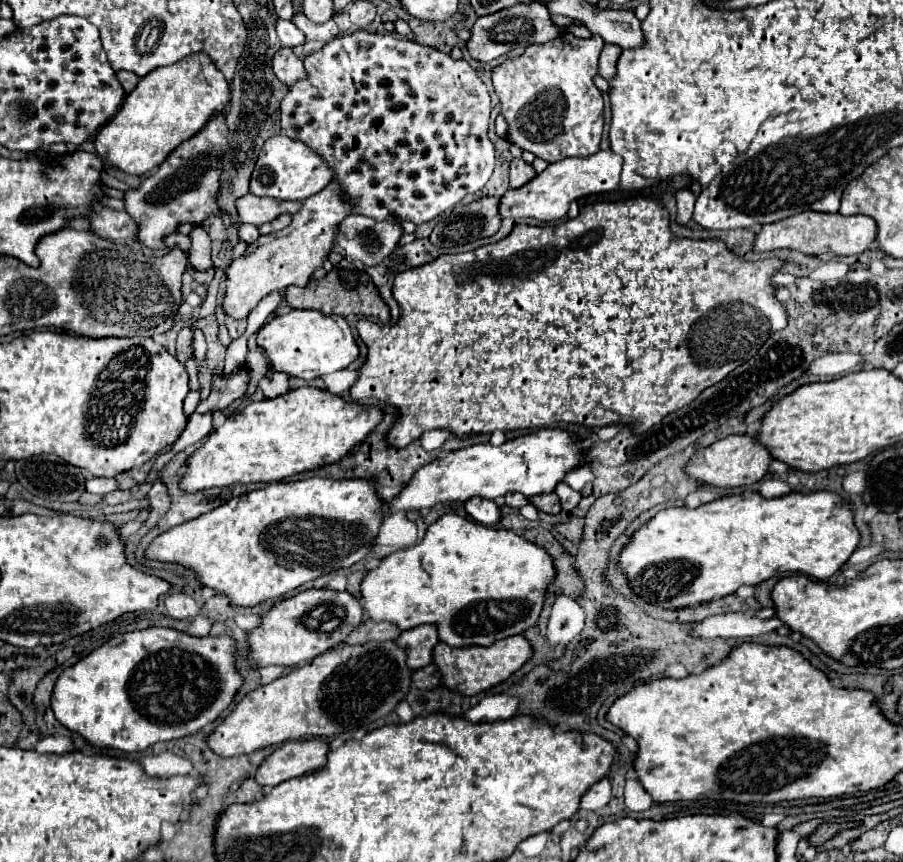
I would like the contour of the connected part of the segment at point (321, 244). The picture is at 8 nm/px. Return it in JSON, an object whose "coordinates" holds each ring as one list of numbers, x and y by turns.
{"coordinates":[[328,184,318,196,304,200,302,210,294,214,292,224,280,232,260,236,252,242,244,256,232,260,226,268,226,292,222,298,222,310,234,320,246,320,258,302,270,292,282,292,286,286,306,286,312,272,322,266,334,244,336,226,350,216,350,206,340,198,336,184]]}

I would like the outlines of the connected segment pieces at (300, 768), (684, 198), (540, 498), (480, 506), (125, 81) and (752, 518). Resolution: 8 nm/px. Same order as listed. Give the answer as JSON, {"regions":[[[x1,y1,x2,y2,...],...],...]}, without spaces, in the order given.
{"regions":[[[292,740,274,750,256,770,260,786,278,786,284,780,314,772,326,764,328,744,322,740]],[[680,190,678,194,675,194,676,208,678,208,678,214,676,214,676,222,680,225,686,225,690,218,692,218,694,212,694,194,690,190]],[[550,492,550,494,538,494,538,496,530,496,530,502,546,512,546,514,558,514,562,508,560,508,560,500,556,496,556,492]],[[474,498,474,500,468,500,466,504,466,512,480,524,486,524,486,526,492,526,500,520,500,508,494,500,486,500,486,498]],[[126,70,116,72,116,76,118,76,118,80,120,80,120,84,122,84,124,92,132,92,132,88,134,88,134,86,138,84,138,80,140,80,134,72,126,72]],[[742,492,722,496,694,510,660,510,630,536,630,542,618,556,618,570,626,576,630,588,634,588,634,594,650,604,658,604,660,608,678,610,710,602,714,598,724,598,734,594,742,584,756,586,784,572,798,572,816,580,828,580,844,566,858,542,860,534,854,526,852,510,838,494,790,492,780,498,764,498,758,492]]]}

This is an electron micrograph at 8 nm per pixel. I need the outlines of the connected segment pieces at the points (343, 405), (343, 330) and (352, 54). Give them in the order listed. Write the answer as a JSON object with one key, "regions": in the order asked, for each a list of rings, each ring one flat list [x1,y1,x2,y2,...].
{"regions":[[[294,388,278,398,266,398,260,402,250,402,238,414,226,416,224,424,216,426,208,440,186,460,186,472,180,478,178,486,184,492,202,492,210,488,224,488,232,484,250,484,250,482,280,482,294,474,314,470,320,464,334,464,342,460,356,444,360,444,366,434,382,420,382,412,376,406,348,404,340,396,328,394,318,388]],[[290,310,288,314,280,314,270,318,256,334,256,344,266,352,270,368,274,372,284,372,292,378,302,378,302,380,312,380,320,378,322,374,330,374,336,370,346,368,350,362,358,358,358,346,356,340,350,332,350,326,342,316,326,316,316,310]],[[356,30,346,36,338,36,330,40,324,48,308,54,304,58,304,68,308,76,304,80,294,82,288,88,288,94,280,102,280,128,282,134,294,140,302,140,308,148,312,148,334,172,334,182,342,188,344,200,352,206,352,214,362,214,368,218,374,218,378,222,382,220,394,220,394,222,414,222,424,224,444,210,452,208,456,202,460,202,466,194,474,194,484,188,484,184,490,180,494,170,494,144,488,138,488,120,490,120,490,94,486,84,478,78,476,70,470,68,466,60,452,60,448,54,426,48,418,42,406,40,406,38,394,38,394,34,372,34,368,30]]]}

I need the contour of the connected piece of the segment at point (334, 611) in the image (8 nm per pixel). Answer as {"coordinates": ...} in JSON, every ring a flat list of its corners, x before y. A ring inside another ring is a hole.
{"coordinates":[[304,590,292,598,276,602,262,614,260,626,248,632,248,662,250,666,300,666,314,656,340,644,350,630,362,622,360,600,352,594,336,590]]}

